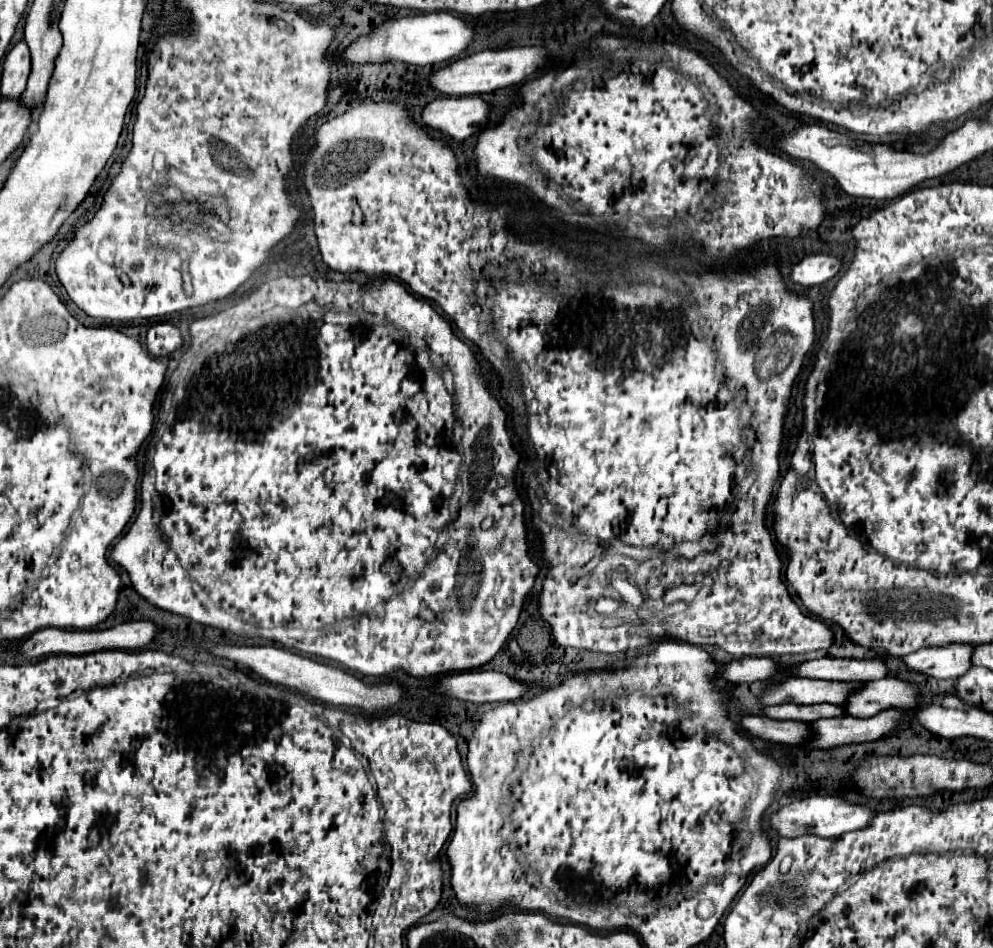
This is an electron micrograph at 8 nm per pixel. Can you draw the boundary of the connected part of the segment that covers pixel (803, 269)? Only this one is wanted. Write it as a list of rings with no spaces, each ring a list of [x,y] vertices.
[[[829,253],[807,255],[801,263],[797,263],[793,267],[791,279],[803,287],[819,285],[819,283],[825,283],[831,277],[835,277],[839,273],[841,265],[843,265],[843,259],[839,259],[837,255],[829,255]]]

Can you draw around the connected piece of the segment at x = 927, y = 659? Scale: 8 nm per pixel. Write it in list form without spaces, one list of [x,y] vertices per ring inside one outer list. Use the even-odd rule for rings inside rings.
[[[949,643],[949,645],[941,645],[941,647],[933,645],[933,647],[919,649],[915,653],[909,653],[907,657],[903,657],[903,661],[911,671],[931,675],[935,679],[959,679],[971,669],[971,657],[973,657],[975,647],[977,645],[973,645],[973,643]]]

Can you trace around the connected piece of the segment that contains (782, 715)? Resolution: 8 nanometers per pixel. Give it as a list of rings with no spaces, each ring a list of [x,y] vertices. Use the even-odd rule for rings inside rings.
[[[819,703],[819,705],[773,705],[765,709],[765,715],[771,719],[793,719],[813,723],[821,717],[843,717],[847,713],[839,705]]]

